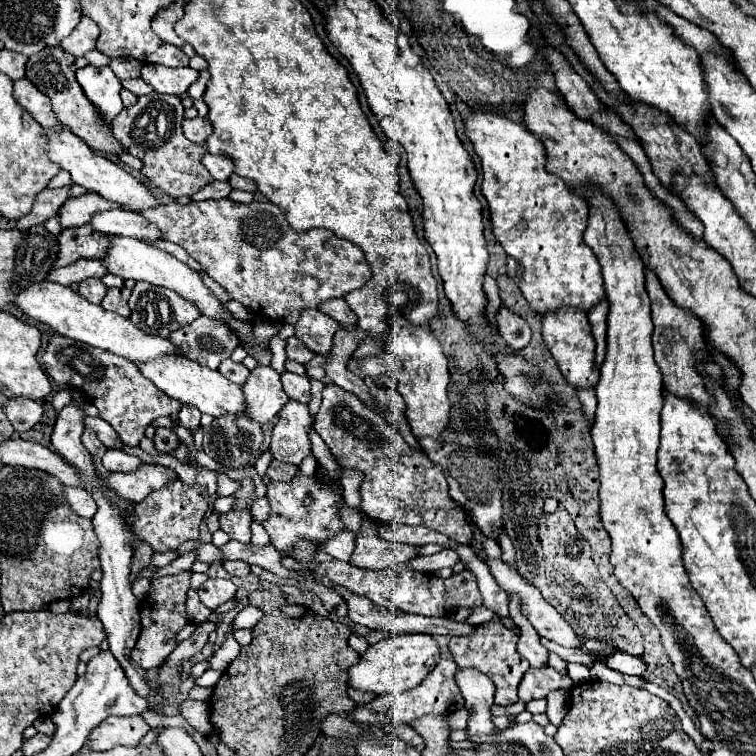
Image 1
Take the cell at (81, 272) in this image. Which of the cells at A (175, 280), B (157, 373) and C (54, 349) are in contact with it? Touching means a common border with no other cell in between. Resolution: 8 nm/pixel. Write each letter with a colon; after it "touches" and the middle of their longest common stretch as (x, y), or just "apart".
A: touches (104, 264)
B: apart
C: apart

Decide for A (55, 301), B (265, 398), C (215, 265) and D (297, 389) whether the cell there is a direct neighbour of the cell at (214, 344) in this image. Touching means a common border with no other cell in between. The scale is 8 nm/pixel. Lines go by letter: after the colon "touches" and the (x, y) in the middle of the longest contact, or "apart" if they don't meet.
A: touches (175, 345)
B: apart
C: apart
D: apart

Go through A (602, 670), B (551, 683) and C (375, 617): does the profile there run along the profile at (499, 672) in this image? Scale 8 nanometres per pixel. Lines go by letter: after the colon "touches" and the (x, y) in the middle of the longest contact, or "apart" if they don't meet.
A: apart
B: touches (520, 683)
C: touches (466, 635)

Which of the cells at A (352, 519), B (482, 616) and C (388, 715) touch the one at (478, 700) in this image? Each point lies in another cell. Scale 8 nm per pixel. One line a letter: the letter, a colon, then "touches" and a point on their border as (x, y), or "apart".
A: apart
B: apart
C: touches (459, 688)

